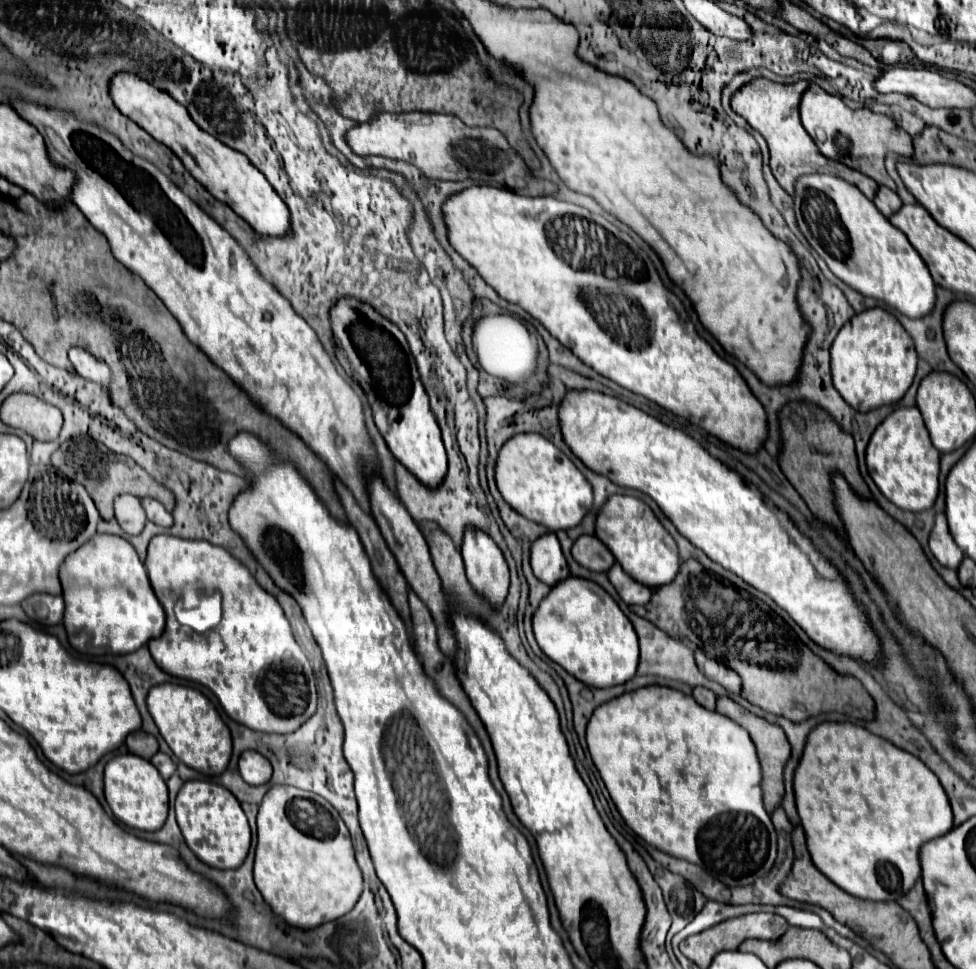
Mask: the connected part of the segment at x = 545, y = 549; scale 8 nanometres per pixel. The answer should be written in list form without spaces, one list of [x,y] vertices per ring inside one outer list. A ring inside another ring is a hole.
[[[546,532],[540,536],[540,540],[536,540],[536,544],[532,544],[530,566],[534,576],[548,586],[554,586],[558,580],[568,578],[568,564],[554,532]]]

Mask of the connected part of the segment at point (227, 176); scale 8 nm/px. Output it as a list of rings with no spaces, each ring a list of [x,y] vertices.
[[[116,74],[110,84],[110,94],[116,108],[144,128],[158,142],[166,144],[186,166],[186,170],[220,202],[228,204],[240,218],[244,218],[258,234],[284,236],[290,232],[290,212],[282,198],[276,196],[276,190],[270,186],[266,176],[252,166],[252,162],[222,144],[212,134],[204,132],[194,124],[188,110],[178,104],[170,94],[158,90],[146,80],[134,74]]]

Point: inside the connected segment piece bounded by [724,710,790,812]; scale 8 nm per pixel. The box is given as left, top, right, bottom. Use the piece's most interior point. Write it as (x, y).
(771, 744)

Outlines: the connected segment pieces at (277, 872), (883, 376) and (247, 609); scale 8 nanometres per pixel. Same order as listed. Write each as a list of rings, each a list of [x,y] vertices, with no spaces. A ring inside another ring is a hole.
[[[272,786],[266,792],[258,810],[258,846],[254,860],[254,880],[274,914],[282,916],[292,926],[316,928],[324,922],[332,922],[348,914],[362,894],[362,872],[354,860],[354,848],[348,828],[340,814],[334,810],[334,806],[314,792],[306,792],[292,786]],[[290,812],[294,812],[294,816],[300,818],[300,824],[304,824],[304,828],[294,826],[292,818],[288,816]]]
[[[870,308],[854,314],[838,332],[832,348],[832,378],[840,396],[856,410],[866,412],[884,404],[898,402],[912,384],[916,374],[914,340],[902,324],[882,308]]]
[[[162,534],[150,540],[144,566],[148,570],[152,588],[166,612],[166,628],[162,636],[148,640],[148,650],[156,660],[156,664],[164,668],[164,672],[210,688],[220,700],[226,714],[232,720],[252,730],[276,732],[276,734],[294,732],[296,728],[300,728],[300,724],[304,724],[316,712],[318,696],[316,696],[316,680],[314,680],[310,662],[300,650],[300,646],[296,644],[290,624],[280,604],[276,604],[276,598],[268,594],[254,580],[254,576],[244,564],[240,564],[224,548],[216,548],[212,544],[198,542],[198,540],[180,540],[180,538]],[[201,589],[207,590],[207,593],[218,590],[222,594],[222,622],[204,634],[198,634],[188,626],[180,626],[178,620],[174,618],[174,604],[182,599],[184,608],[196,607],[199,604],[198,592]]]

